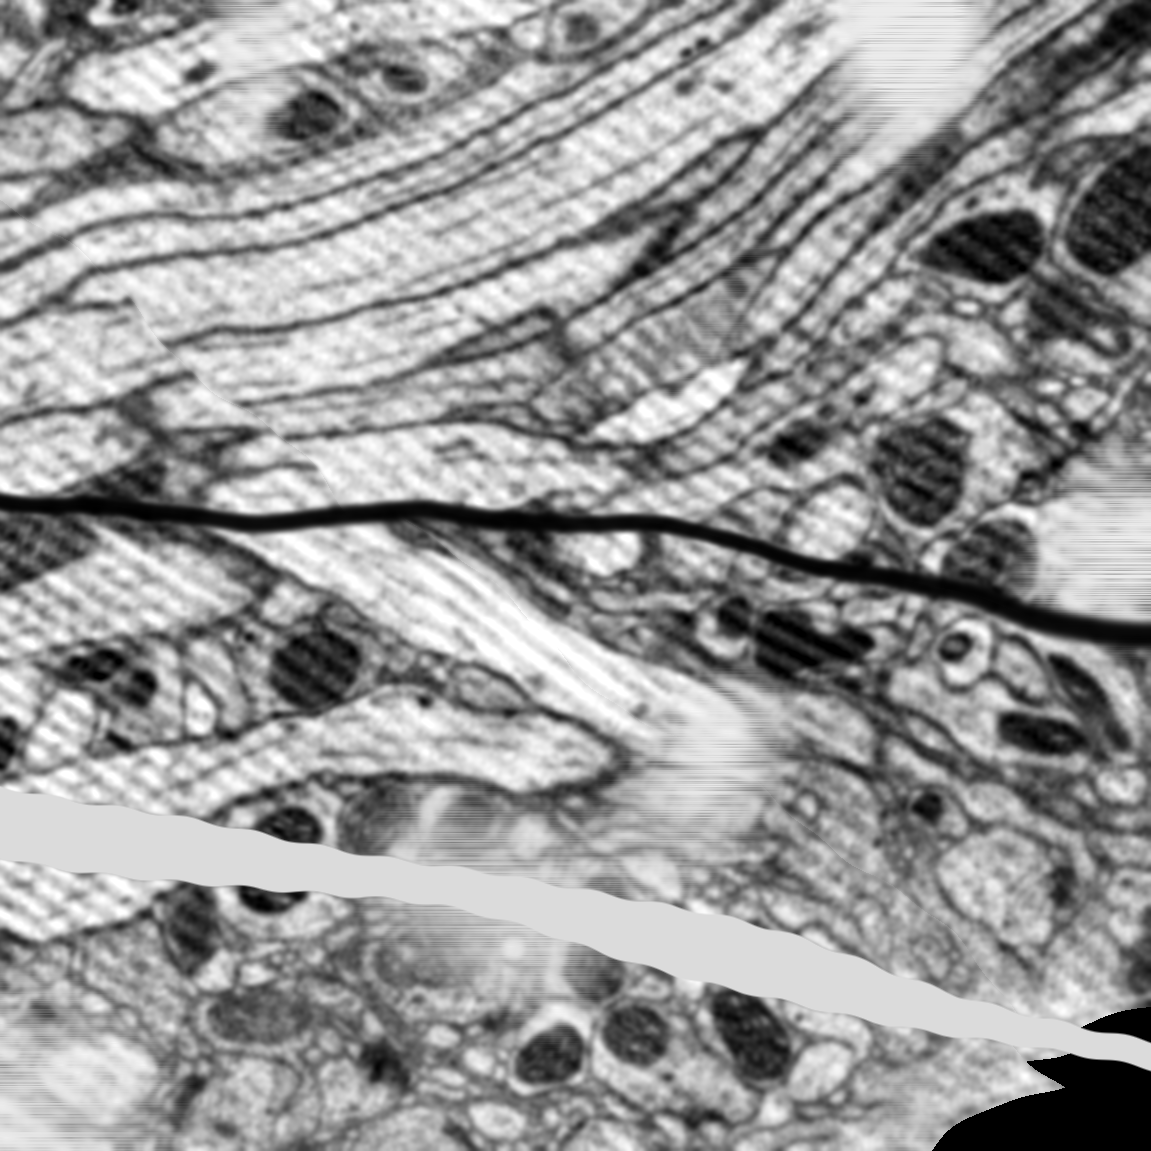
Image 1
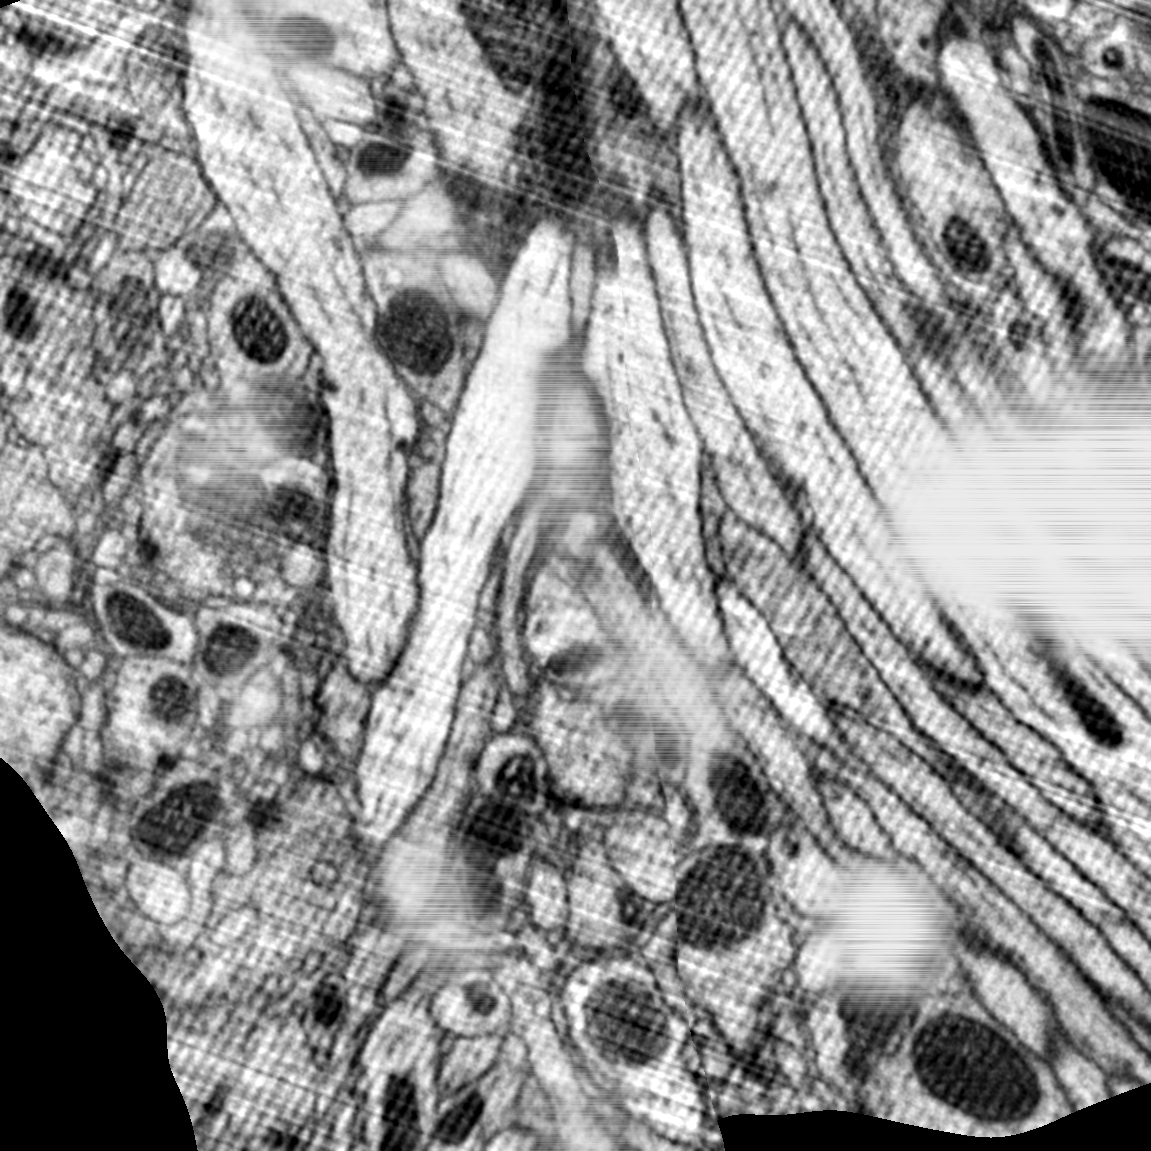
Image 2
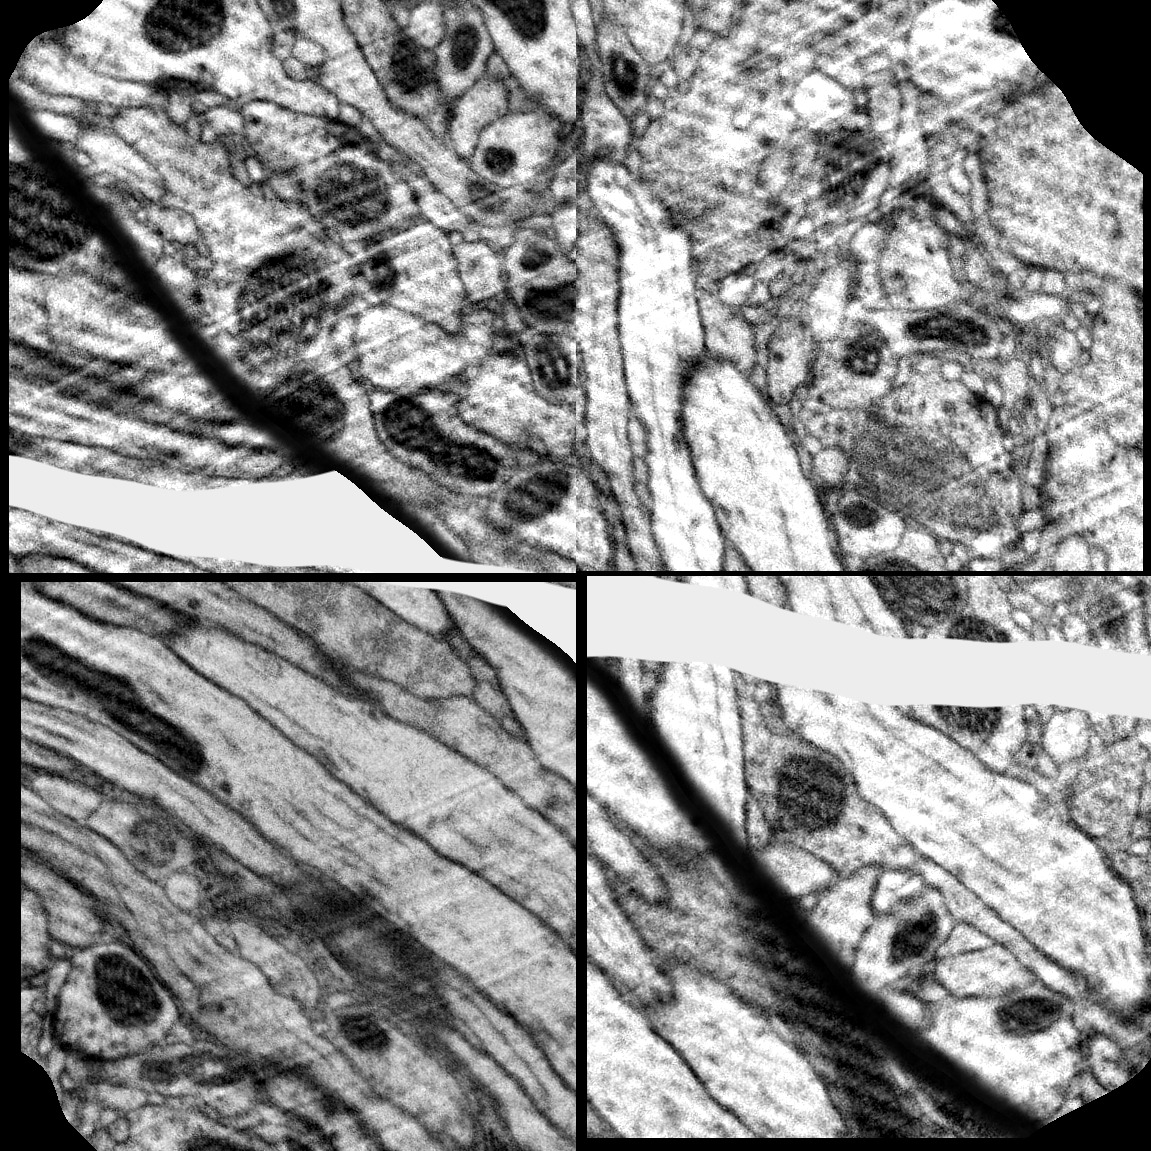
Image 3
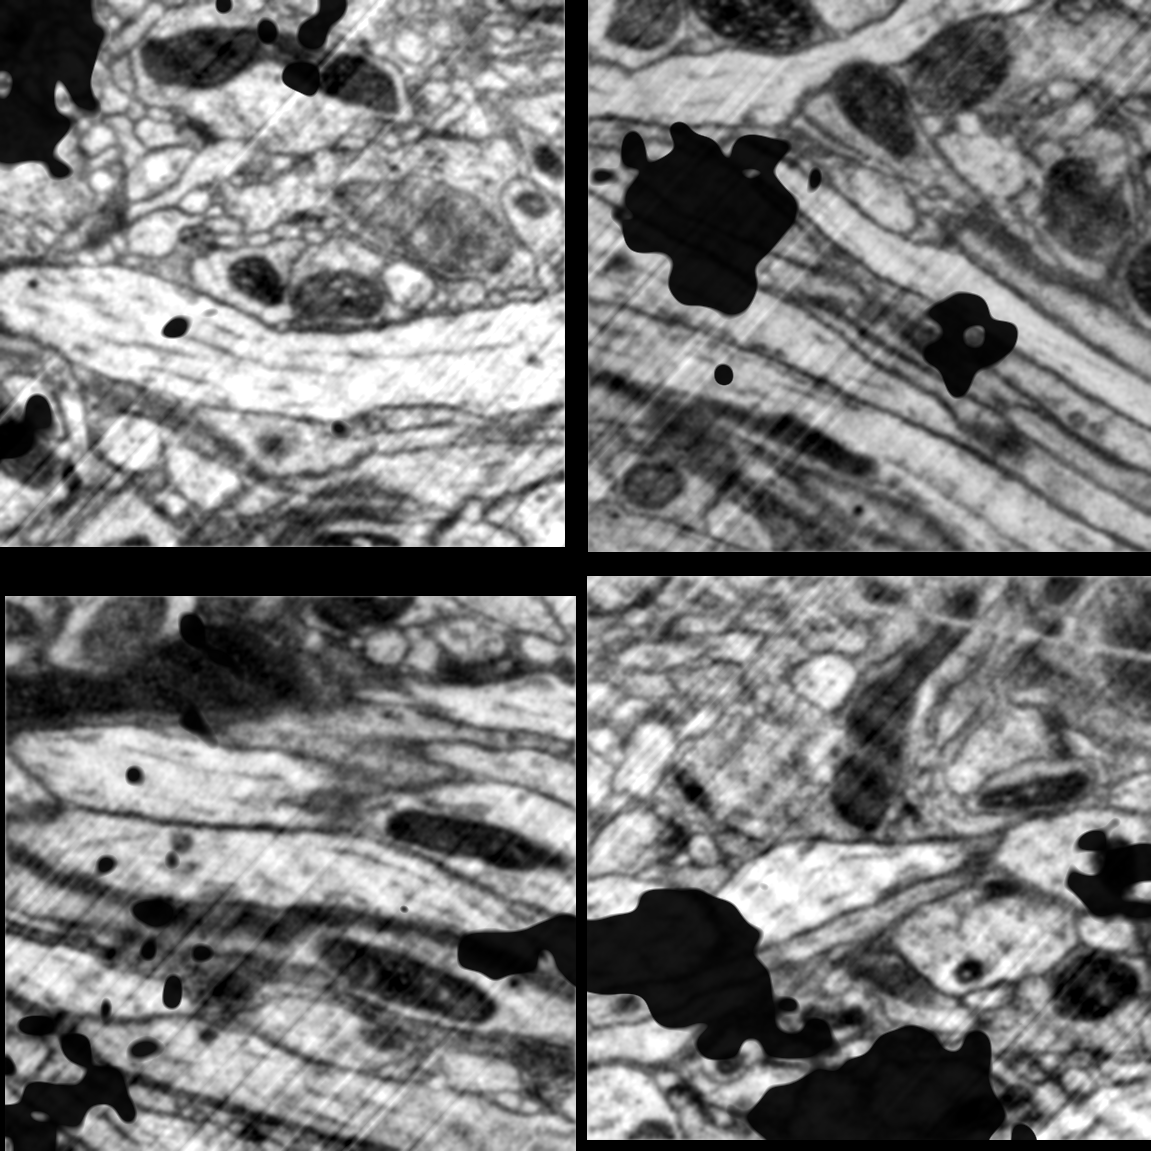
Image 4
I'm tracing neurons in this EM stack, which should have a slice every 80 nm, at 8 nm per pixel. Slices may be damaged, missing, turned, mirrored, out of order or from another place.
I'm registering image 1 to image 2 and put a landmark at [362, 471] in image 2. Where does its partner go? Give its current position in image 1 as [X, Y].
[445, 747]

